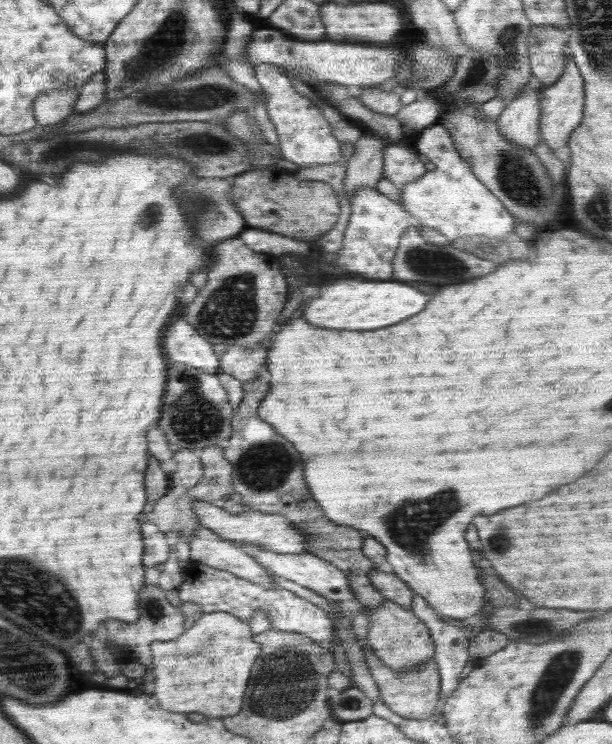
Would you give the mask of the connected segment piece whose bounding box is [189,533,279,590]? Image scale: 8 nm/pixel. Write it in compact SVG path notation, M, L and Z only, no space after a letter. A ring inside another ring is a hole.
M211 534L195 535L190 540L190 560L191 562L200 562L206 564L206 566L212 566L212 568L218 568L218 570L226 570L238 578L248 580L252 584L258 584L258 586L264 586L266 590L274 590L276 586L279 586L268 573L260 566L251 556L246 554L246 550L241 548L238 544L234 544L232 541L213 536Z

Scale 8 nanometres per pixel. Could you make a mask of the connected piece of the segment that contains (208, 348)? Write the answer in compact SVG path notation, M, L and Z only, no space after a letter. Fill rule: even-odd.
M178 318L178 320L174 320L174 322L170 324L170 328L166 328L164 334L166 334L166 336L163 338L163 350L166 350L168 362L176 363L176 360L178 360L180 364L197 368L206 374L218 376L220 373L220 355L214 353L213 344L206 340L206 337L200 336L193 326L186 324L184 320Z

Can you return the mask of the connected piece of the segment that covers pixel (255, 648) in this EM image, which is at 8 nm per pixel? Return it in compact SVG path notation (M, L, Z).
M211 612L203 614L180 638L152 643L150 667L154 683L149 686L149 692L156 698L158 707L166 712L184 712L185 715L200 712L209 718L220 719L238 714L244 705L244 694L252 666L260 654L261 645L253 642L252 634L249 624L236 615Z

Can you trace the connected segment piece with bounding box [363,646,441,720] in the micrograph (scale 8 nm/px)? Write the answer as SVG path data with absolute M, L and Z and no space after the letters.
M369 646L364 647L364 656L370 666L373 679L380 689L380 697L392 712L410 720L426 720L430 718L436 709L441 706L441 676L433 660L419 665L416 671L412 673L398 673L385 666L377 657L374 657L373 651Z

